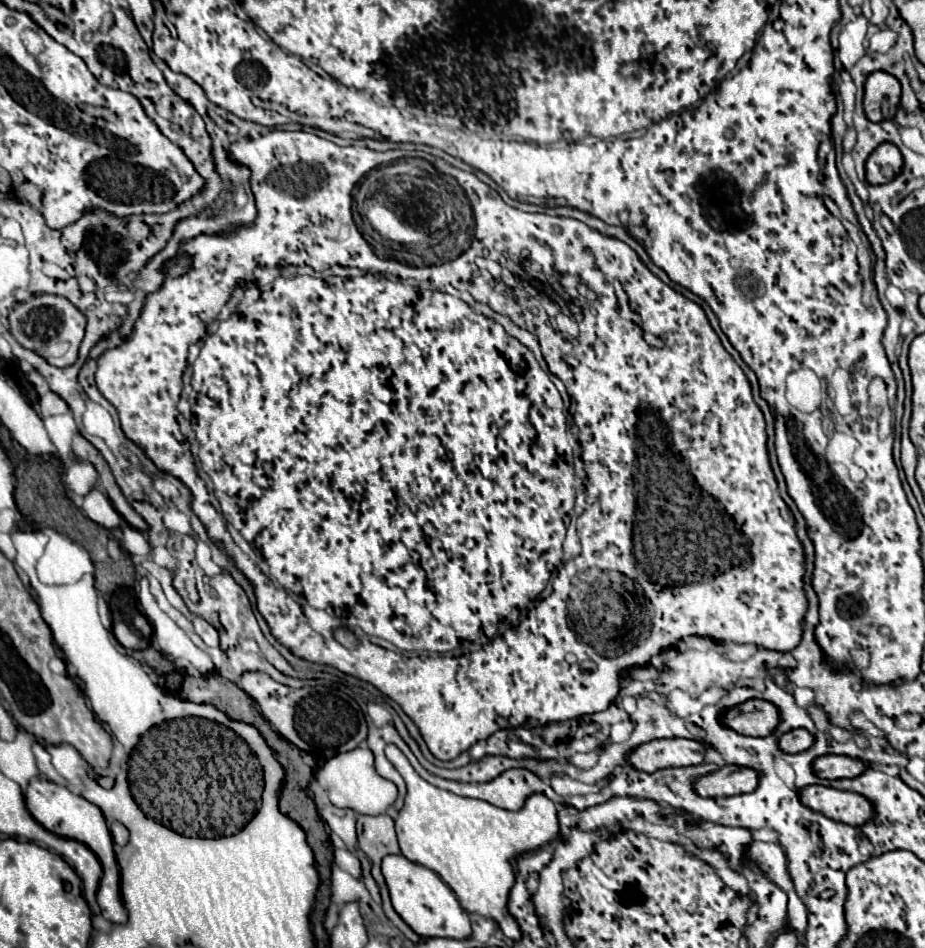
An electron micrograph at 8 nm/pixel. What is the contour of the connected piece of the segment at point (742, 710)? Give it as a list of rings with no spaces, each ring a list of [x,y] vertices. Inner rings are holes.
[[[747,700],[727,708],[719,722],[743,736],[769,736],[779,724],[779,712],[771,702]]]

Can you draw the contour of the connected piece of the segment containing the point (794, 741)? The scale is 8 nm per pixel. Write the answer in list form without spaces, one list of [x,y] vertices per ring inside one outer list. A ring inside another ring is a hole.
[[[799,728],[799,730],[791,730],[791,732],[783,734],[777,742],[785,754],[797,754],[797,752],[807,750],[813,744],[813,736],[807,730]]]

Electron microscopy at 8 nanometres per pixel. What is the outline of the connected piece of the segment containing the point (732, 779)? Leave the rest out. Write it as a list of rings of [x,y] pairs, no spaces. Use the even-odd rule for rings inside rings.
[[[723,766],[695,780],[695,792],[703,798],[735,796],[757,788],[757,772],[741,766]]]

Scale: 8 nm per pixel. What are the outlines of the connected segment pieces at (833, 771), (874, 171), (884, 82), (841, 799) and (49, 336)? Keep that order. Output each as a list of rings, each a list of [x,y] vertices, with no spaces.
[[[827,754],[827,756],[819,756],[815,758],[815,766],[813,766],[815,774],[819,774],[819,778],[827,778],[827,780],[839,780],[839,778],[853,778],[859,776],[865,770],[865,764],[847,756],[835,756],[835,754]]]
[[[891,142],[879,144],[865,162],[865,178],[869,184],[885,184],[893,180],[903,166],[903,156],[899,148]]]
[[[871,72],[865,80],[865,98],[863,98],[865,116],[871,122],[881,122],[883,120],[883,116],[881,116],[883,98],[889,98],[891,114],[893,114],[899,106],[901,84],[895,76],[887,74],[887,72]]]
[[[805,786],[799,792],[799,802],[803,802],[803,806],[815,812],[825,814],[827,818],[851,826],[859,826],[873,816],[873,808],[863,796],[827,786]]]
[[[39,294],[33,300],[15,306],[15,310],[9,314],[9,324],[11,324],[13,338],[23,348],[37,352],[51,366],[65,368],[75,364],[77,360],[77,350],[85,334],[87,318],[67,298],[53,296],[53,294]]]

